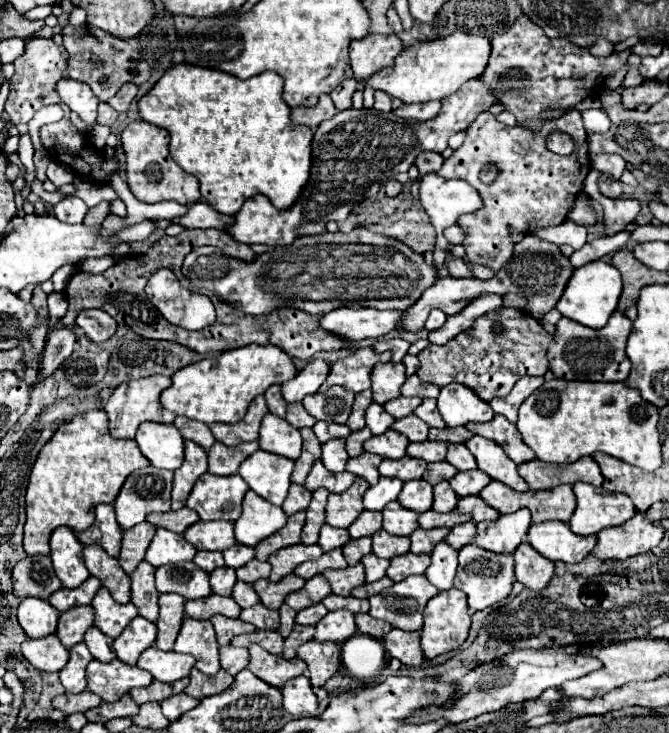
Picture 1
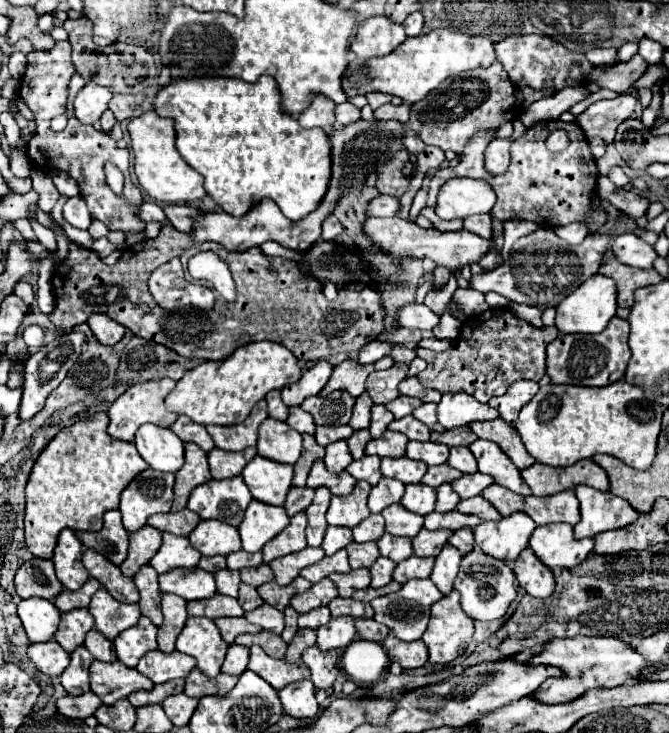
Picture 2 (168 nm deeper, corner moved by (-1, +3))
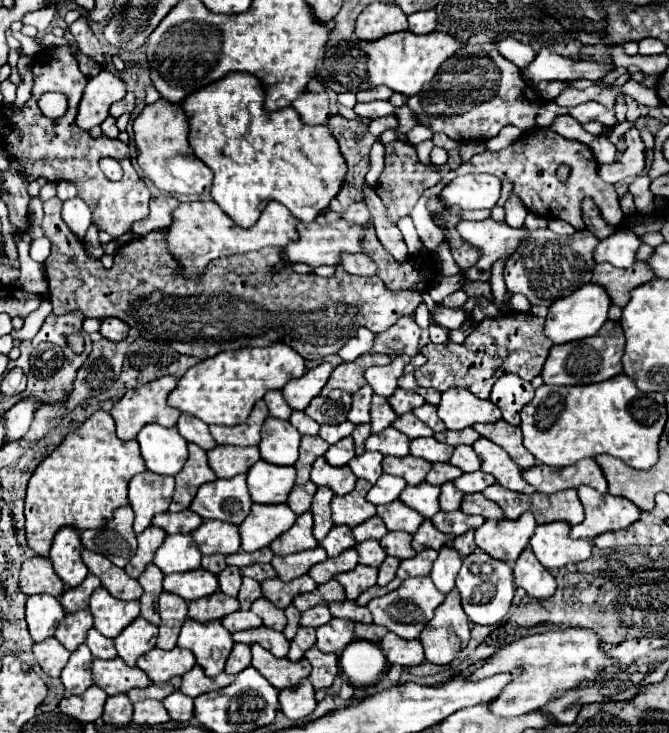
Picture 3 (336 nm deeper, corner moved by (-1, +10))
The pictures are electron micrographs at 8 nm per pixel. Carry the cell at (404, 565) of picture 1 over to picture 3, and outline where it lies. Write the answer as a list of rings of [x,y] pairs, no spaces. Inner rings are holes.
[[[422,550],[414,558],[402,560],[396,576],[402,580],[406,580],[410,576],[428,576],[432,570],[432,562],[436,560],[436,554],[438,554],[436,550]]]

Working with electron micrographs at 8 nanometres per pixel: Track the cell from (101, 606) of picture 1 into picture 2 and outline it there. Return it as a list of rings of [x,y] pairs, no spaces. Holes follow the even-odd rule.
[[[98,589],[94,593],[88,611],[96,621],[96,629],[110,641],[140,619],[140,609],[136,603],[120,603],[106,589]]]

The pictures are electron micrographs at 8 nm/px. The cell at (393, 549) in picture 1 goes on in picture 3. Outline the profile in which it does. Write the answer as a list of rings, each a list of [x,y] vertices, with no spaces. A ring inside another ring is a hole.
[[[388,532],[382,540],[380,546],[388,556],[396,556],[400,560],[414,558],[414,548],[412,548],[412,534],[406,532]]]

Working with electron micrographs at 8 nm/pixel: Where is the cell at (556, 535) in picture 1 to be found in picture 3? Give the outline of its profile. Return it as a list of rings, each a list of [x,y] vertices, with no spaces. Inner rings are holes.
[[[550,522],[540,524],[530,540],[530,548],[548,570],[558,570],[566,564],[576,564],[590,558],[592,544],[588,540],[572,540],[570,524]]]

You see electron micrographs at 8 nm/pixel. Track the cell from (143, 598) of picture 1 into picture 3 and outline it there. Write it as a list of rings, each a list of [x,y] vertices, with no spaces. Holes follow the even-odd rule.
[[[154,564],[146,566],[144,574],[138,578],[140,586],[144,588],[144,594],[140,598],[140,604],[142,604],[142,618],[146,618],[150,624],[158,626],[160,624],[160,616],[158,616],[158,610],[156,610],[156,602],[158,602],[158,596],[162,594],[162,570]]]

